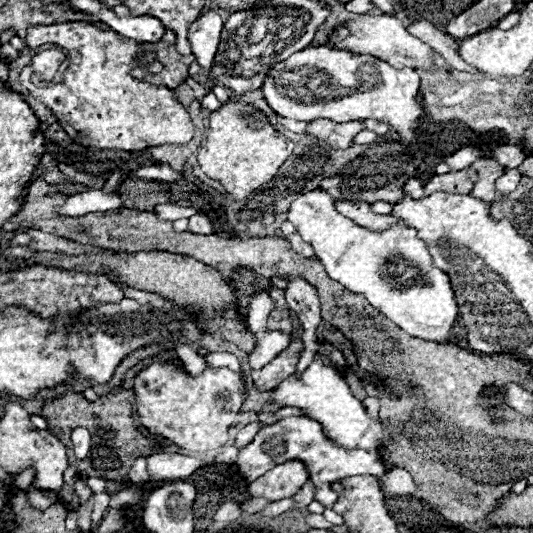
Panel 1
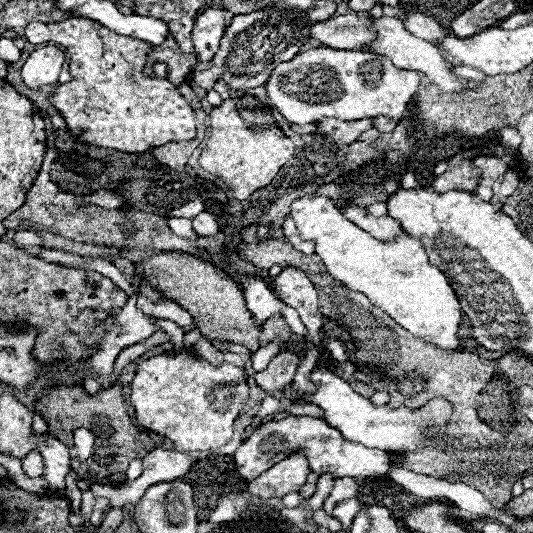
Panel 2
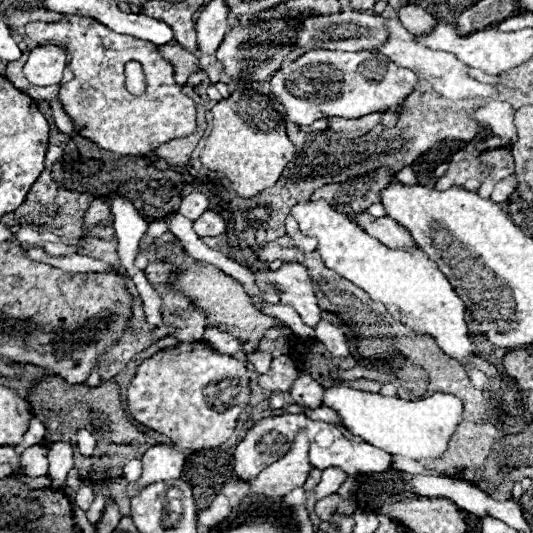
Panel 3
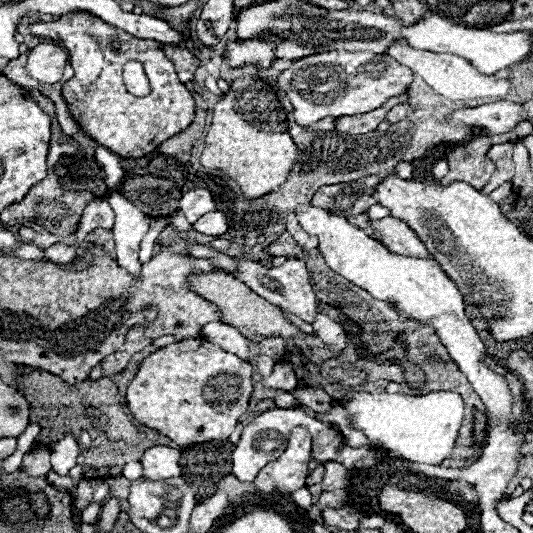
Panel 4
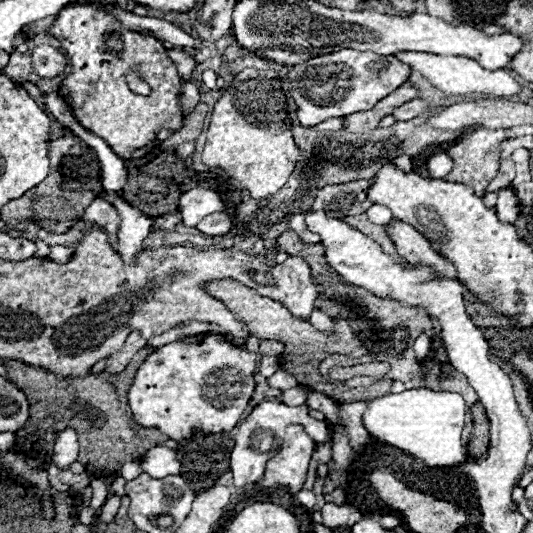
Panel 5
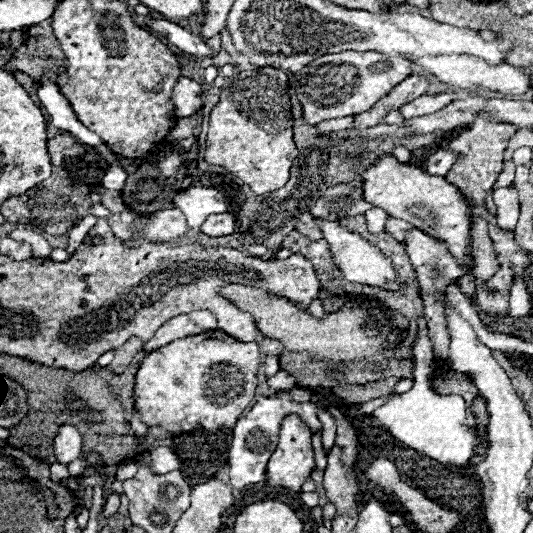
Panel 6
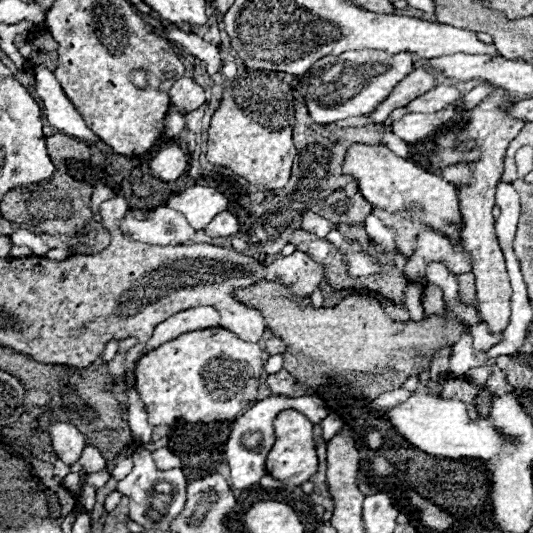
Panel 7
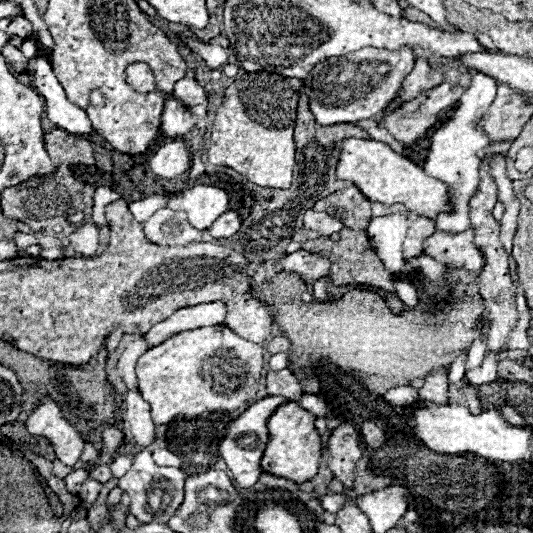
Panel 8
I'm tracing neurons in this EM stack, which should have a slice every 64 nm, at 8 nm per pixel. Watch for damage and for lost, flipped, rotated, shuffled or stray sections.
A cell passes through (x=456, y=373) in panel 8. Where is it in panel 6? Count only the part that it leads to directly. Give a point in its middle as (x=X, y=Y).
(x=514, y=445)

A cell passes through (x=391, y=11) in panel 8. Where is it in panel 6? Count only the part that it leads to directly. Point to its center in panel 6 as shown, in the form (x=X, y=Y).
(x=352, y=1)

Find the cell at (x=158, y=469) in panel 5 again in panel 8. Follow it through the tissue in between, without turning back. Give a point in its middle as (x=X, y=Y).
(x=164, y=458)

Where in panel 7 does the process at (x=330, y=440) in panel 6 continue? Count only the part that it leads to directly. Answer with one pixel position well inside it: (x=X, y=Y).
(x=331, y=425)

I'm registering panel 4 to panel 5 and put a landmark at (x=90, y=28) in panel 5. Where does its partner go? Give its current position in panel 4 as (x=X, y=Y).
(x=90, y=28)

